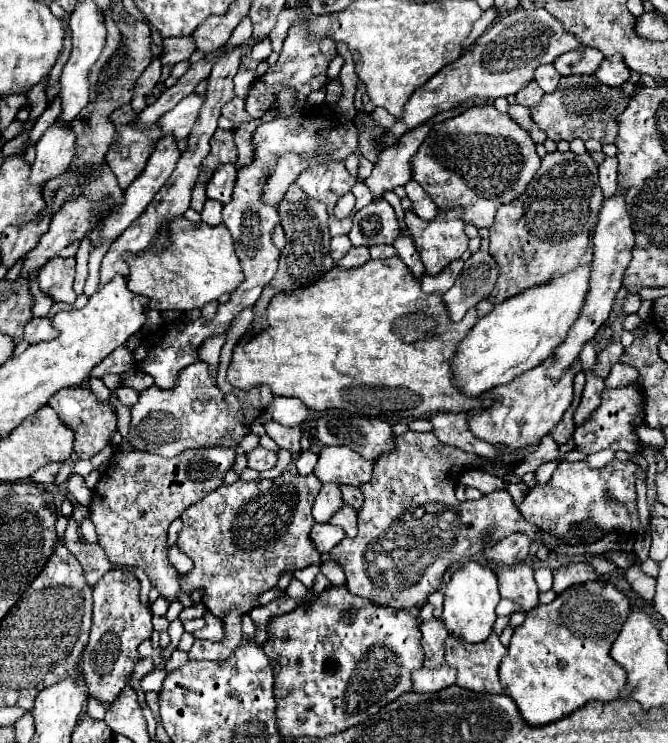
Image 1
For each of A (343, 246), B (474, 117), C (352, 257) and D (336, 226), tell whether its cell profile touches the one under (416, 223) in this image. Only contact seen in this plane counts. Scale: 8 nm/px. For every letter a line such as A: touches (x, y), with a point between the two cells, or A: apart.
A: apart
B: touches (456, 206)
C: apart
D: apart

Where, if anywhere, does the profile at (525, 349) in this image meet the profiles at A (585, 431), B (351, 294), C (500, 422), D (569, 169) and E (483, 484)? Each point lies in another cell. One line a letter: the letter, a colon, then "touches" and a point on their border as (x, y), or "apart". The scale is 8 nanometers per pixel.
A: apart
B: touches (453, 369)
C: touches (517, 375)
D: touches (543, 282)
E: apart

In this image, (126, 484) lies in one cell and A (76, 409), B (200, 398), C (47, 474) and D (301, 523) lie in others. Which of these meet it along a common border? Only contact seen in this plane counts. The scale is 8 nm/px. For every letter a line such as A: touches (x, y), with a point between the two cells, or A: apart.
A: touches (116, 414)
B: touches (136, 446)
C: apart
D: touches (200, 500)

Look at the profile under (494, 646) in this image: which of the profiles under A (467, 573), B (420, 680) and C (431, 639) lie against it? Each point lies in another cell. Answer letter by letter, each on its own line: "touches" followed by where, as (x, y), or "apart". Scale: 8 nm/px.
A: touches (469, 641)
B: touches (456, 671)
C: touches (445, 648)

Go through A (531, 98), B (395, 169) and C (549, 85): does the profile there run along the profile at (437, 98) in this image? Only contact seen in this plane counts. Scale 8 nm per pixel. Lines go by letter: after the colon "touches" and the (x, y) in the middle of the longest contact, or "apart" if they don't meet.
A: touches (524, 86)
B: touches (419, 125)
C: touches (538, 66)

